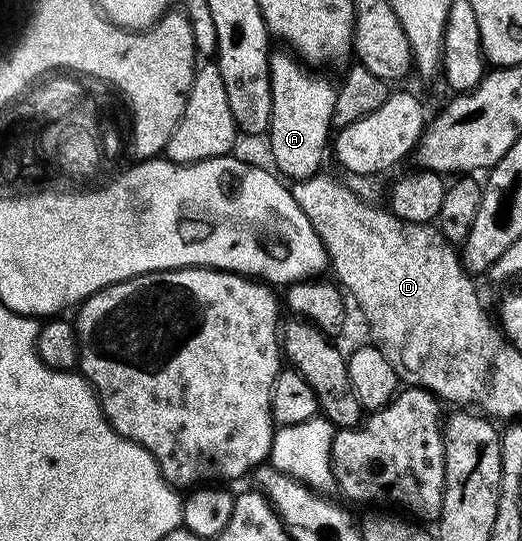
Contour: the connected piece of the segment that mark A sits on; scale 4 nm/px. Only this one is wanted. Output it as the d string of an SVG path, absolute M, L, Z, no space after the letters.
M275 50L270 57L270 155L274 158L273 166L287 180L297 181L319 174L321 167L318 166L321 165L322 158L328 155L332 143L336 87L333 82L330 84L318 75L310 75L311 68L305 62L299 61L289 50L281 50Z

